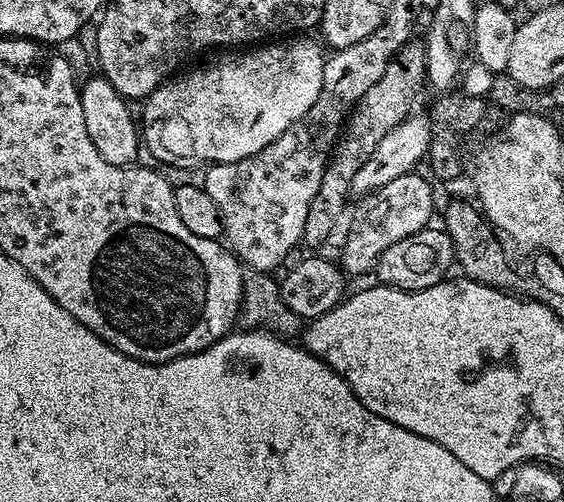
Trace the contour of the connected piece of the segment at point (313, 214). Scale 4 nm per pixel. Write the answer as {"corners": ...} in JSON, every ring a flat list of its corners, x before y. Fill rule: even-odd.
{"corners":[[412,38,398,50,396,56,385,68,384,76,361,97,352,114,347,119,343,133,325,168,320,189,308,207,308,217,304,219,302,242,310,246,322,246,334,234,342,213,346,210,347,196,351,195,351,182,360,167,372,156,384,136,413,113,413,106,426,89,427,56,425,43]]}

